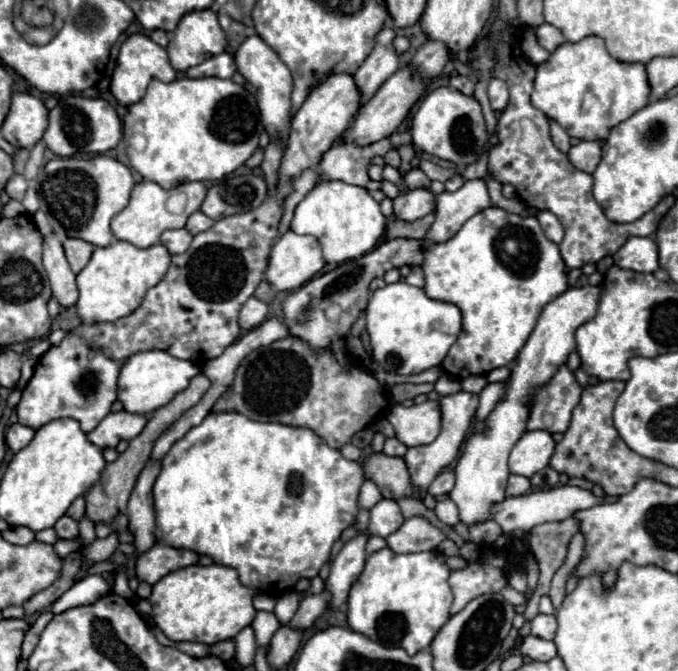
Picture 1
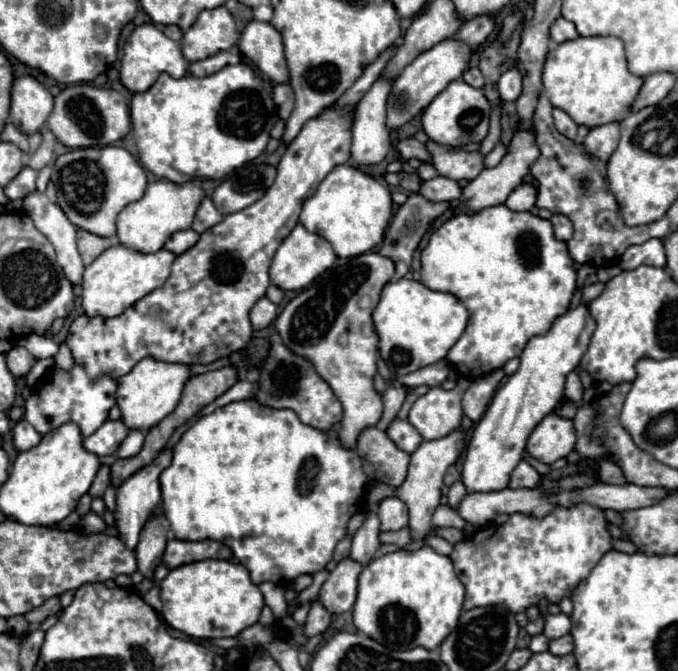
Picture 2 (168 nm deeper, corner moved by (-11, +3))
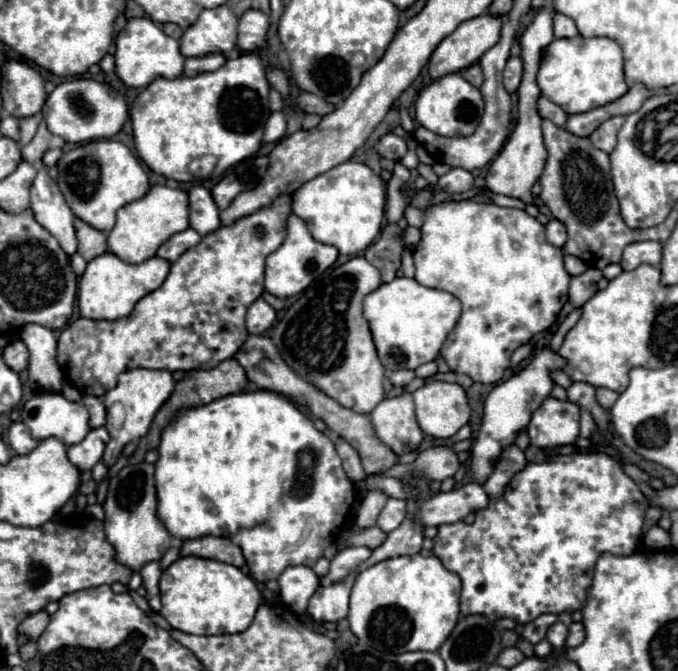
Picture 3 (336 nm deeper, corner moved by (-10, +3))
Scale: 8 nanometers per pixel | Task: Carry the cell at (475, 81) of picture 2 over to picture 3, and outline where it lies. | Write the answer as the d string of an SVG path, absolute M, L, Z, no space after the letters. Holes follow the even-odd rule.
M470 65L470 67L466 67L460 75L462 75L466 81L470 81L474 87L480 87L482 81L484 81L484 75L482 75L480 65Z

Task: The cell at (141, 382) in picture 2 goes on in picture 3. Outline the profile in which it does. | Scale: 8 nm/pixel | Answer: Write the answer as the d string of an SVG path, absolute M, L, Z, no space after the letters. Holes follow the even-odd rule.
M130 369L126 373L122 373L118 377L118 385L110 391L104 393L102 401L106 405L108 411L108 421L106 421L106 429L110 433L110 441L106 445L104 451L104 465L112 467L120 455L126 443L130 441L138 441L140 437L144 437L152 425L154 415L158 413L158 409L168 401L168 397L174 391L174 379L170 371L154 371L154 369Z

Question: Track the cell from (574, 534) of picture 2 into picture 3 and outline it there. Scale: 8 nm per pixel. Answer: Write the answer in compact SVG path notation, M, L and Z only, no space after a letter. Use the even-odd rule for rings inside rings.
M572 453L572 455L558 455L556 459L548 463L528 463L520 473L514 475L510 481L506 493L500 499L490 499L490 505L476 513L476 519L472 525L466 525L464 521L452 523L452 525L440 525L438 535L434 537L434 555L444 563L446 569L456 573L462 579L462 595L460 595L460 611L462 615L480 613L488 619L502 619L510 617L516 623L530 623L542 613L562 613L562 611L576 611L584 605L588 587L592 583L592 571L596 565L596 559L602 553L614 553L614 555L632 555L638 547L640 535L642 535L642 521L646 507L640 505L644 501L638 485L620 469L620 463L608 457L606 453Z

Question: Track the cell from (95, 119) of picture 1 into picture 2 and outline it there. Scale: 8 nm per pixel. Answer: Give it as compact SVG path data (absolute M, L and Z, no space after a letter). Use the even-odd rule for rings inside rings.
M77 83L65 87L55 97L55 107L47 119L53 135L71 149L91 145L111 145L123 139L131 129L131 115L125 97L113 89L95 87L91 83Z

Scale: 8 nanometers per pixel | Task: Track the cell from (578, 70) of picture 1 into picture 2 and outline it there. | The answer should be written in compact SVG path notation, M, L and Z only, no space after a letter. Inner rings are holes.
M577 37L573 41L559 43L549 51L543 67L543 93L549 97L551 105L563 109L577 125L587 125L589 129L595 125L605 125L607 121L621 121L627 115L627 105L635 101L639 85L643 85L643 77L629 73L623 41L617 37Z

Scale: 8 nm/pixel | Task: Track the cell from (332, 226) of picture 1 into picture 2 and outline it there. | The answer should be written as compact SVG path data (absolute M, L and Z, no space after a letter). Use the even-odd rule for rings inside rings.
M337 165L317 187L315 195L303 203L299 223L307 231L327 239L337 257L357 257L371 251L383 241L383 233L391 219L391 193L389 187L357 167Z

